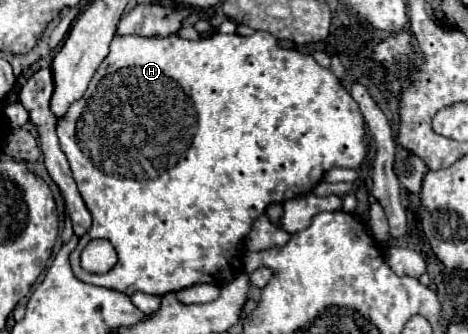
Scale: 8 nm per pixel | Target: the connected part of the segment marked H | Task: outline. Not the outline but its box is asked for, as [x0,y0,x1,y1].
[56,32,366,296]

